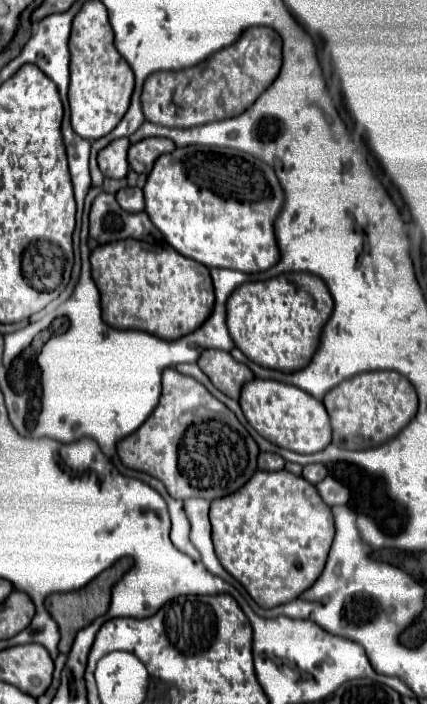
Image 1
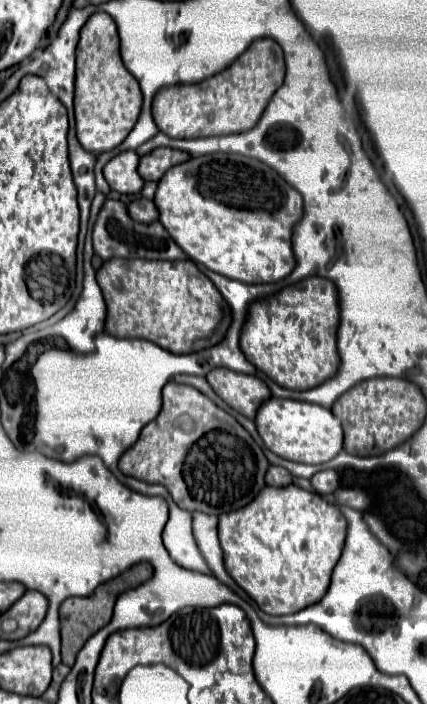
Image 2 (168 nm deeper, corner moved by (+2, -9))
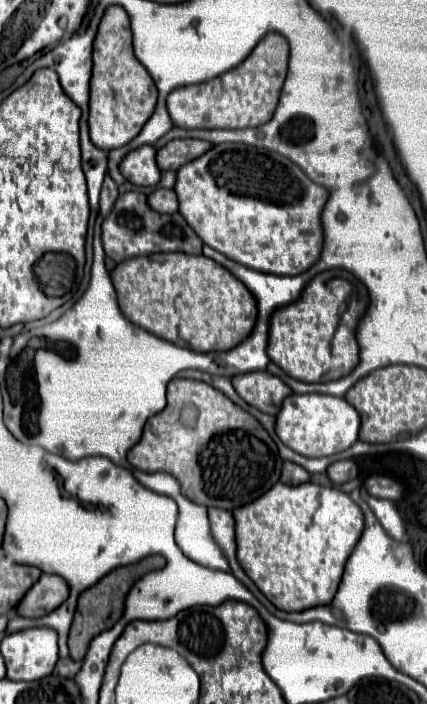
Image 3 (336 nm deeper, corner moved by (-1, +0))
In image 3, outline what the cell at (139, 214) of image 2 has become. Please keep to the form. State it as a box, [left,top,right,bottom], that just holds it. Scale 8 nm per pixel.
[149,189,177,213]

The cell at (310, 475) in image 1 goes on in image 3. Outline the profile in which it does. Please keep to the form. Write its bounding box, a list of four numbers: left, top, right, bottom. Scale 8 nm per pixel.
[327,459,359,485]

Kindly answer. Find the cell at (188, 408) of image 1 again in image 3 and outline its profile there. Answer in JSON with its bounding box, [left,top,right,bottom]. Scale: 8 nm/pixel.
[127,379,281,511]

